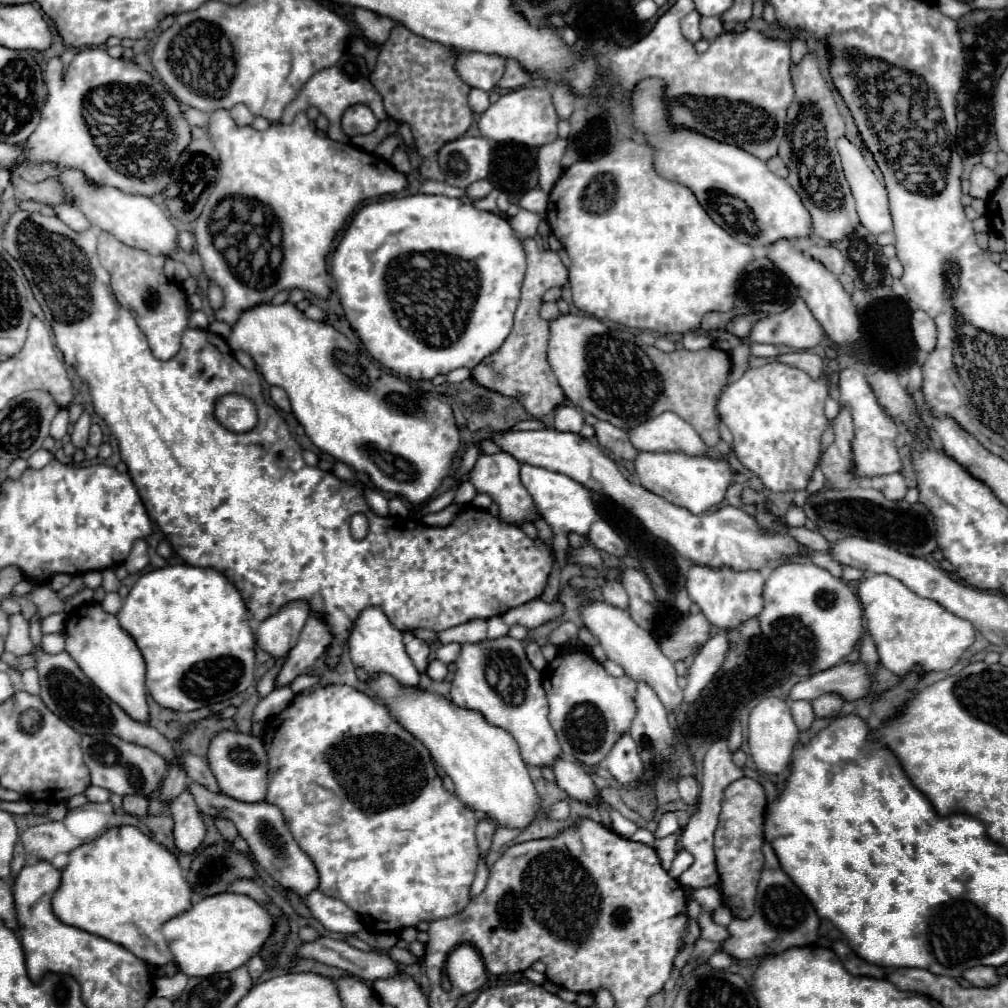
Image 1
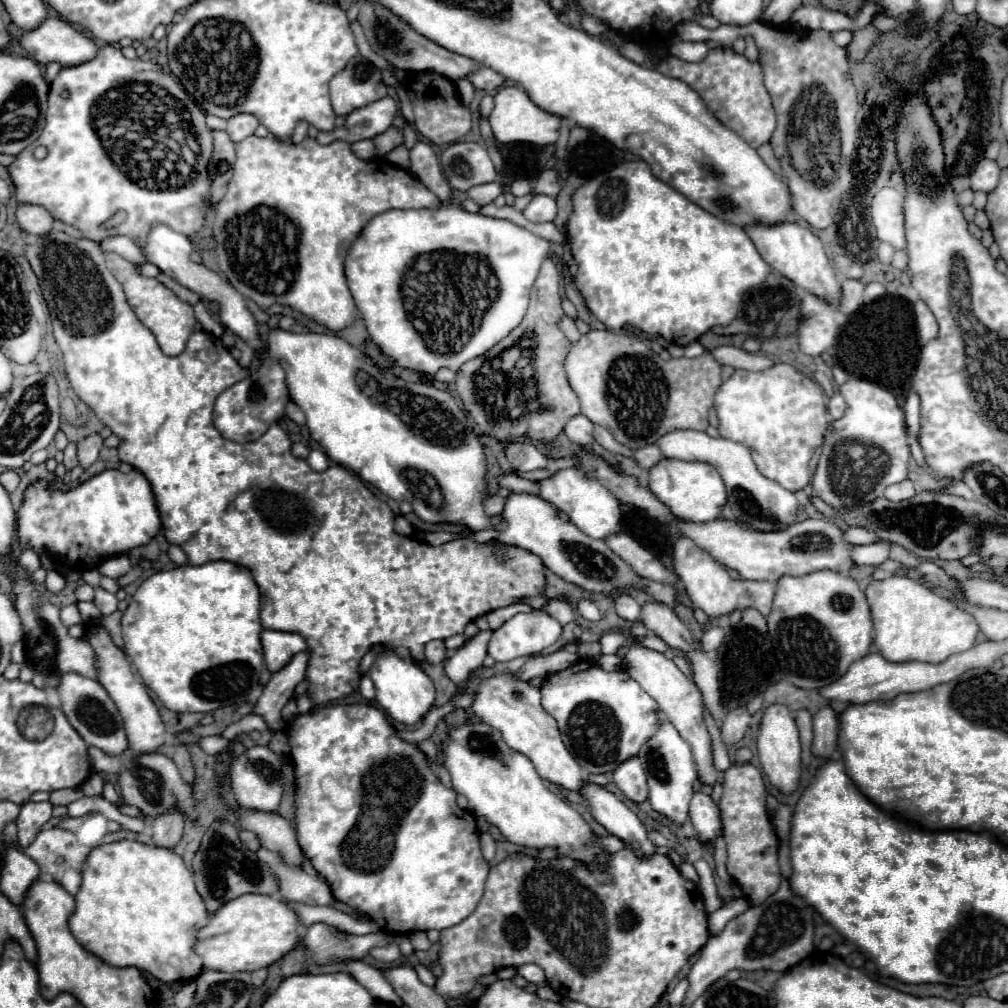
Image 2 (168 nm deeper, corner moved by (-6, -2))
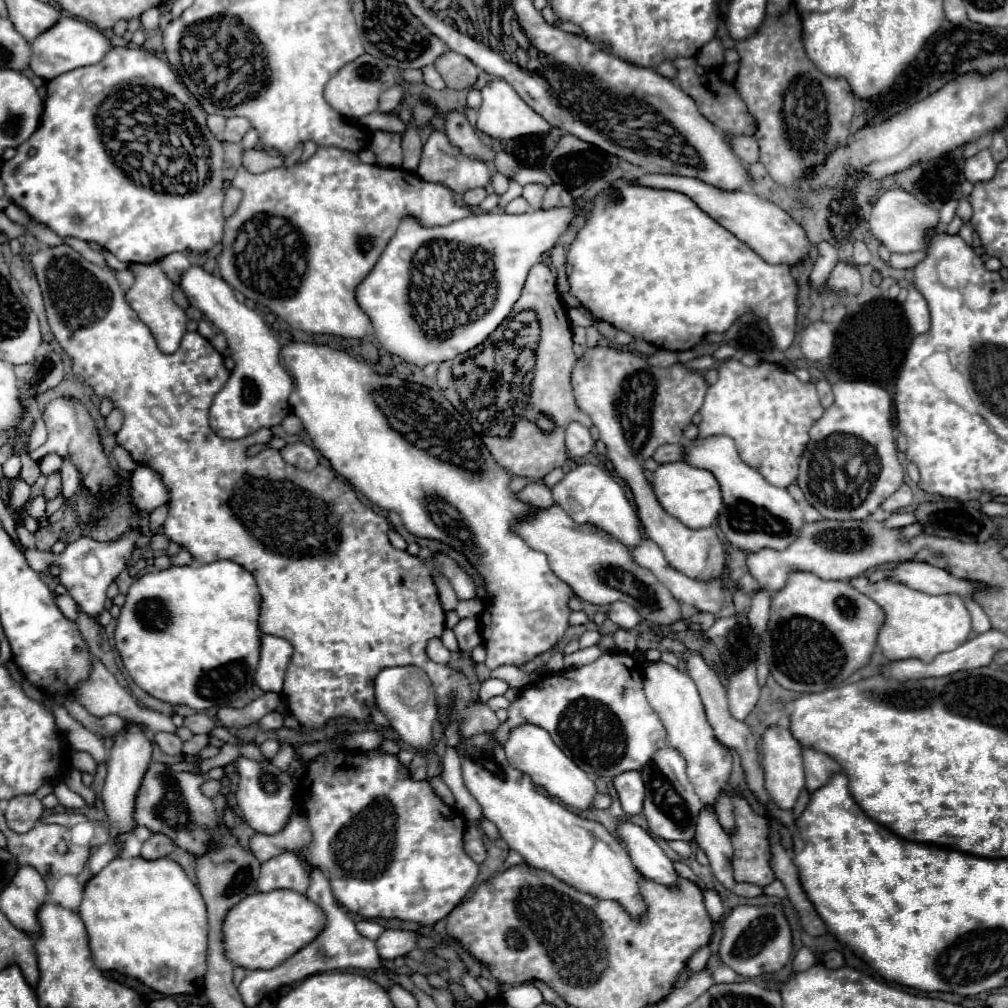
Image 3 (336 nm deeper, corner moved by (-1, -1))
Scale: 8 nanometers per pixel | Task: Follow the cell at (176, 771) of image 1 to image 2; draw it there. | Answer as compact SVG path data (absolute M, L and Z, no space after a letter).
M177 810L157 816L153 820L153 844L161 848L173 848L181 840L183 818Z

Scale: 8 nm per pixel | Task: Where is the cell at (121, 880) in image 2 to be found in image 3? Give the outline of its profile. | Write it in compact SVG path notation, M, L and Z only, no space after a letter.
M114 857L100 873L88 879L78 915L86 925L88 945L98 969L130 975L164 995L200 993L204 989L202 977L206 973L208 951L206 905L198 887L188 879L176 861L168 857L154 861L144 857Z

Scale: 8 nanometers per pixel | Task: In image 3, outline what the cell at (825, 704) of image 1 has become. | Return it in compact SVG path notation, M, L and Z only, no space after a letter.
M802 747L802 755L804 755L804 769L806 769L806 787L810 793L826 785L832 773L840 771L840 765L830 755L820 753L812 747Z

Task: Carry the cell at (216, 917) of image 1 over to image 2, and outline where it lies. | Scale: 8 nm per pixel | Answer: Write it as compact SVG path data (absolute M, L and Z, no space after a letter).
M247 894L227 902L209 924L199 930L195 952L203 958L203 968L219 972L259 970L275 964L299 944L301 920L295 910L277 896Z

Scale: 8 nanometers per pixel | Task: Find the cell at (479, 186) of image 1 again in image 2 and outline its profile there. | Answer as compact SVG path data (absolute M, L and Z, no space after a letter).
M479 184L479 186L475 186L475 188L471 188L469 192L467 192L467 198L471 198L473 202L477 202L479 206L483 206L483 204L489 204L489 202L493 202L499 194L503 194L503 188L499 186L499 184Z

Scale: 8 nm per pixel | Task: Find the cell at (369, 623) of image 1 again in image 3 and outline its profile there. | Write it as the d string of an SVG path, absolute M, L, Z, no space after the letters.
M386 667L374 679L376 707L384 713L392 729L412 747L426 747L432 739L432 723L436 719L436 695L428 675L418 667Z

